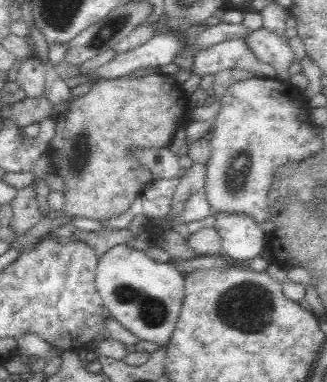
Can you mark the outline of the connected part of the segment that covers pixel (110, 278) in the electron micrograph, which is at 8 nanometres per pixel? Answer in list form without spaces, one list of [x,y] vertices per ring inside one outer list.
[[[126,244],[106,251],[99,258],[95,273],[95,286],[103,306],[112,317],[139,340],[152,341],[158,346],[168,343],[178,323],[184,299],[185,278],[171,262],[156,262]]]

